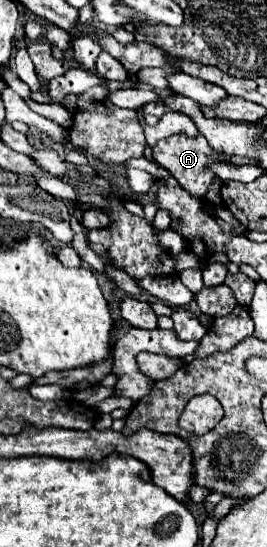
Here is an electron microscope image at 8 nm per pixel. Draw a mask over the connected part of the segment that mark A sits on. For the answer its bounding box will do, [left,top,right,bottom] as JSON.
[153,134,233,198]

